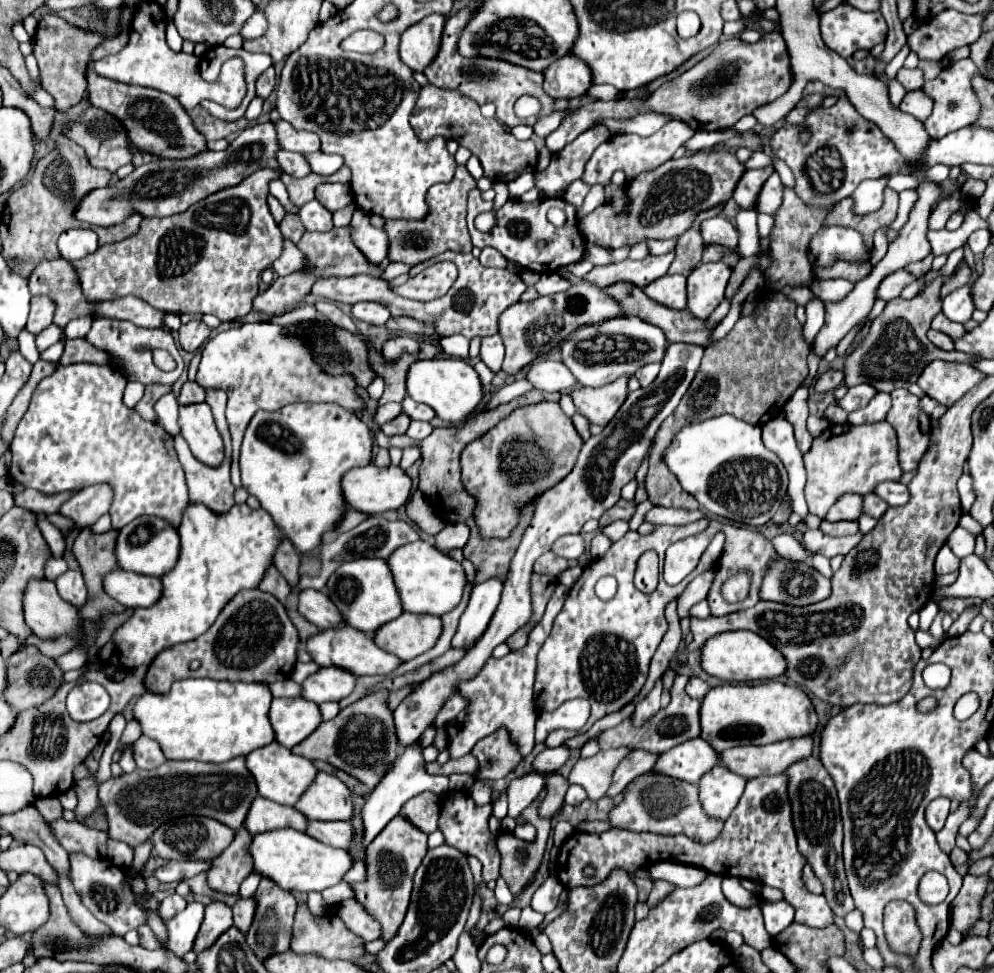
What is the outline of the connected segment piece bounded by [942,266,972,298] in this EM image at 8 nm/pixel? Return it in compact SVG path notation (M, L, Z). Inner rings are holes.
M962 266L960 270L958 270L958 274L956 274L956 278L954 280L950 280L950 282L944 282L944 286L942 286L942 298L946 296L946 294L950 294L952 290L956 290L956 288L960 288L960 286L966 286L968 282L970 282L970 268L968 266Z

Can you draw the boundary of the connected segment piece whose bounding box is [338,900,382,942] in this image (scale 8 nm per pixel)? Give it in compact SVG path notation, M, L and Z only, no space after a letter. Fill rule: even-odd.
M344 900L338 906L338 914L344 918L344 924L354 932L360 934L366 942L378 940L382 936L380 922L368 914L368 910L356 900Z

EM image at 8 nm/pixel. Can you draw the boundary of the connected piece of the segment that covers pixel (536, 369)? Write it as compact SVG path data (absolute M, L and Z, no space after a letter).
M560 347L553 348L546 356L534 360L526 378L534 384L534 388L544 392L564 392L572 390L578 384L574 374L562 362Z

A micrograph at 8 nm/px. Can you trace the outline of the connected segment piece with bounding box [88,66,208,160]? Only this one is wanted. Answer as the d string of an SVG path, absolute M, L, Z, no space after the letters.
M90 66L88 94L90 94L90 102L96 108L102 108L104 112L120 120L120 124L128 134L128 142L142 154L152 154L160 160L186 160L202 152L208 152L204 134L196 130L184 106L176 98L164 92L156 92L144 86L120 86L120 82L100 78Z

